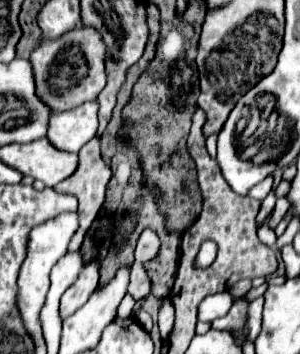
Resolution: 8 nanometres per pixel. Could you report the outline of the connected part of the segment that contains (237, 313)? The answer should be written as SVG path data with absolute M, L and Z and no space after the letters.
M237 298L231 306L231 310L223 316L211 322L213 330L237 330L245 338L245 314L247 314L247 302L243 298Z

